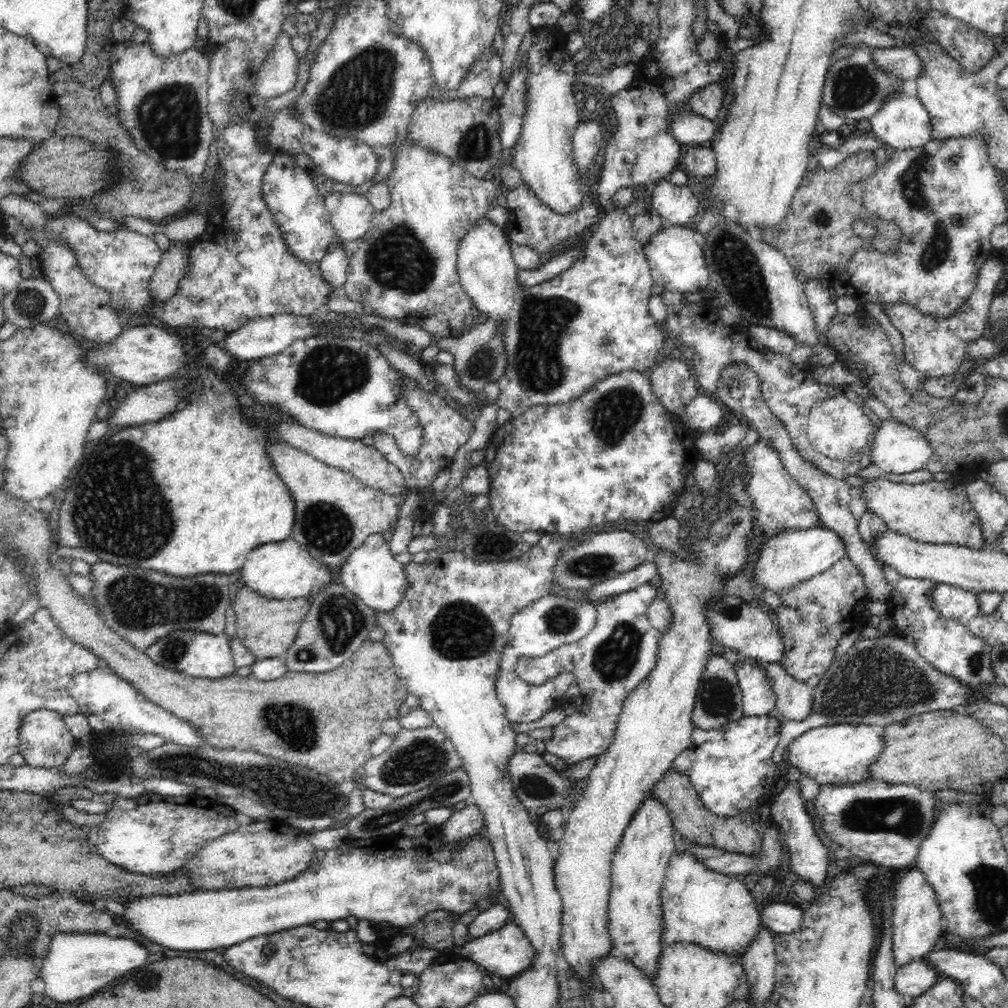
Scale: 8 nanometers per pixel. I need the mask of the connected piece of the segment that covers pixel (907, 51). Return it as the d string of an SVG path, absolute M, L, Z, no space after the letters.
M902 44L888 48L872 48L872 53L874 63L898 79L916 79L925 66L912 47Z

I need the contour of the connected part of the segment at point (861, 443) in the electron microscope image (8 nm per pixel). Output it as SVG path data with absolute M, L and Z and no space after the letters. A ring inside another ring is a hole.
M846 394L828 398L814 405L808 421L808 436L813 448L820 449L822 454L836 460L852 456L870 444L876 431L872 420L859 404L859 400L853 400Z

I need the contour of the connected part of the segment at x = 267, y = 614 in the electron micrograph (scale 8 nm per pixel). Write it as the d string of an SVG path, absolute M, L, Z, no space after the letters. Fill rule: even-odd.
M243 586L237 591L233 602L237 621L235 636L250 650L256 660L268 657L284 657L292 642L296 640L299 628L311 607L309 597L290 600L267 599L251 588Z

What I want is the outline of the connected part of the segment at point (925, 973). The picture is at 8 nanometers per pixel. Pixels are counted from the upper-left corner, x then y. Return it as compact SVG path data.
M926 959L913 960L897 968L894 987L898 993L914 998L932 988L932 985L936 984L941 977L930 961L926 961Z

